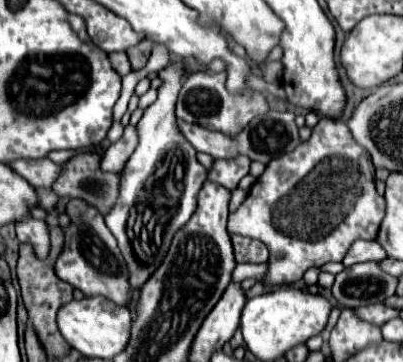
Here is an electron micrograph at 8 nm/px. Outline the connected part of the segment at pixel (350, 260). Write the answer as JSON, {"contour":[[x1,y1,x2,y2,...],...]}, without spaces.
{"contour":[[355,241,349,249,349,253,343,259,345,267,351,267,355,263,363,263,363,261,383,261,387,257,387,253,383,251,383,247,377,241]]}

